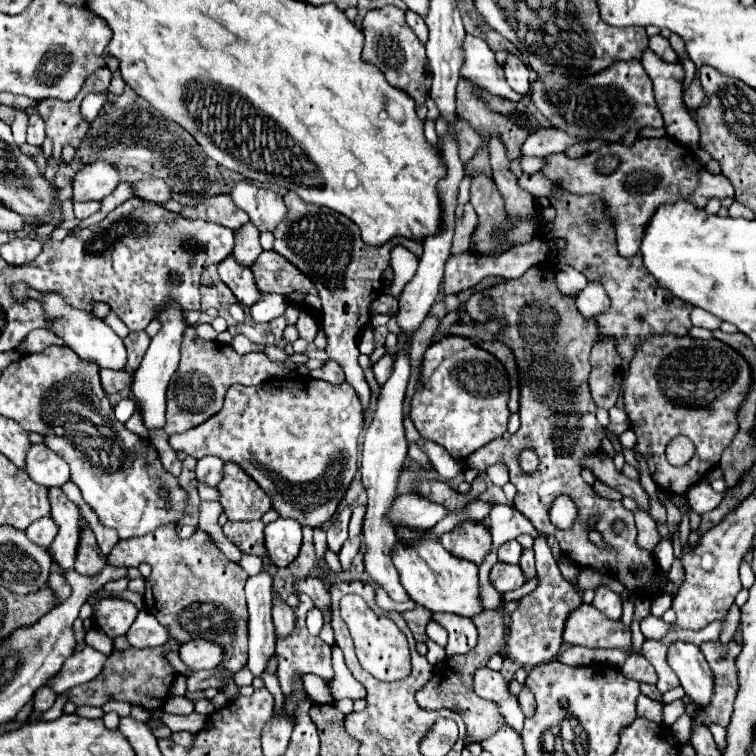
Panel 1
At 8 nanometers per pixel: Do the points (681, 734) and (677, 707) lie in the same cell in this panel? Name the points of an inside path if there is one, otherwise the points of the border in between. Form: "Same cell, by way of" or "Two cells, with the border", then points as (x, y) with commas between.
Two cells, with the border (670, 727), (672, 727), (672, 724), (675, 724), (676, 720), (679, 720), (680, 716), (683, 716), (685, 713)

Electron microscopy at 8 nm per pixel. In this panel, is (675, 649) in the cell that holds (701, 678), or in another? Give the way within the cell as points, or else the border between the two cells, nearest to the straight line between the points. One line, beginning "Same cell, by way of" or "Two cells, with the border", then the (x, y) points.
Same cell, by way of (684, 667)

